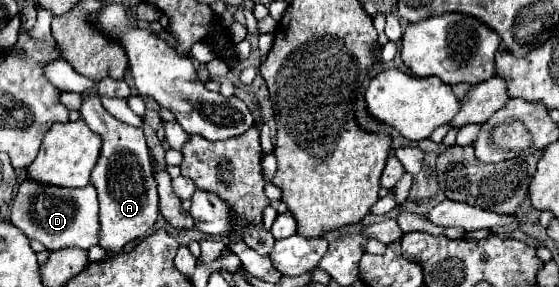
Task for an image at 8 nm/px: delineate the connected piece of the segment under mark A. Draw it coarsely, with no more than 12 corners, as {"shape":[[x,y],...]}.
{"shape":[[98,96],[80,114],[102,138],[90,178],[98,246],[118,254],[158,218],[142,128]]}

